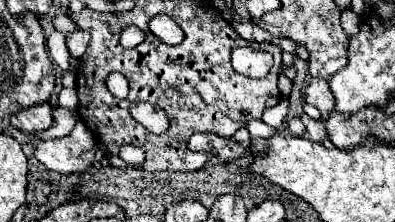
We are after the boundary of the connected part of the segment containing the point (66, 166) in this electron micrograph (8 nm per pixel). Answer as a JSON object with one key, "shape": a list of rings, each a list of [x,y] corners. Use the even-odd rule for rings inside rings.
{"shape":[[[79,121],[71,135],[61,139],[41,141],[35,149],[35,157],[47,169],[69,175],[83,173],[97,159],[97,141],[93,133]]]}

